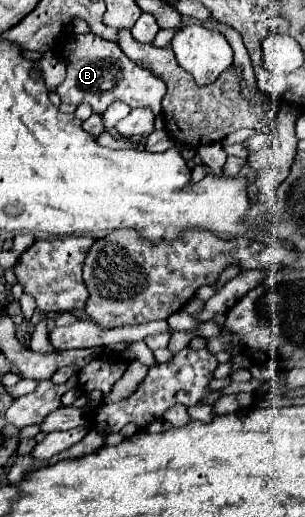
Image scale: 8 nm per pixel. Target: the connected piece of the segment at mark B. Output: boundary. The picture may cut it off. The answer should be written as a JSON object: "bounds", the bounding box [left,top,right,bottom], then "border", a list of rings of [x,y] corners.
{"bounds":[55,34,165,114],"border":[[[69,34],[61,44],[61,54],[67,64],[65,80],[55,88],[61,102],[65,104],[91,104],[95,114],[103,114],[115,100],[129,104],[131,108],[149,108],[153,114],[161,112],[161,100],[165,86],[149,70],[143,70],[131,62],[117,44],[107,42],[91,34]]]}

